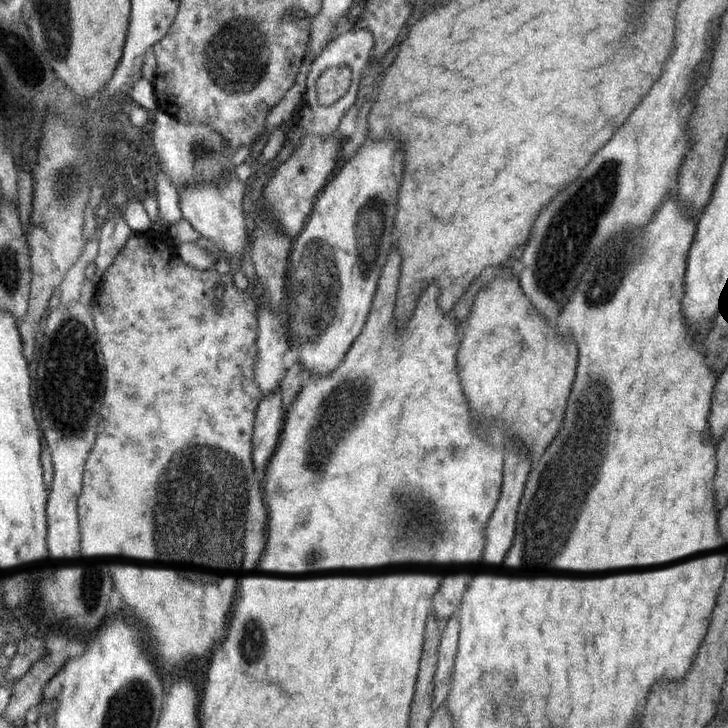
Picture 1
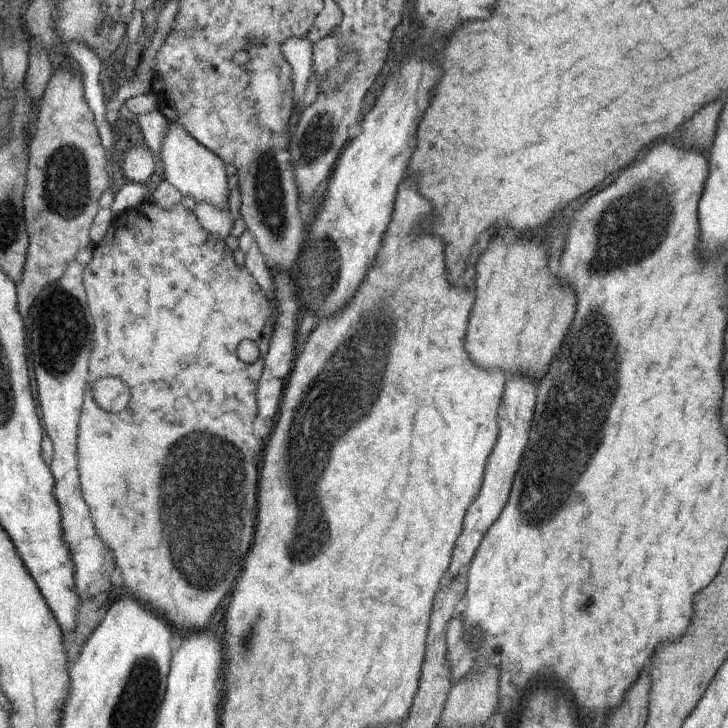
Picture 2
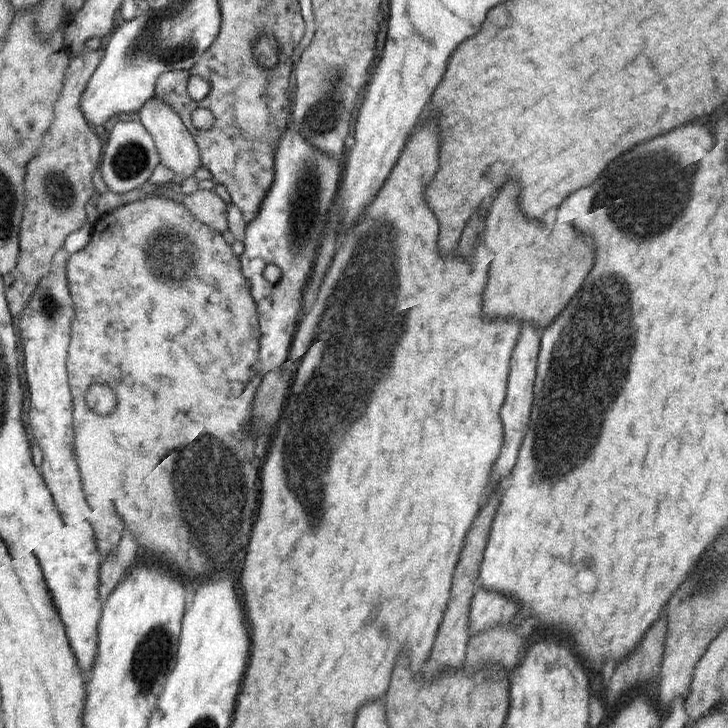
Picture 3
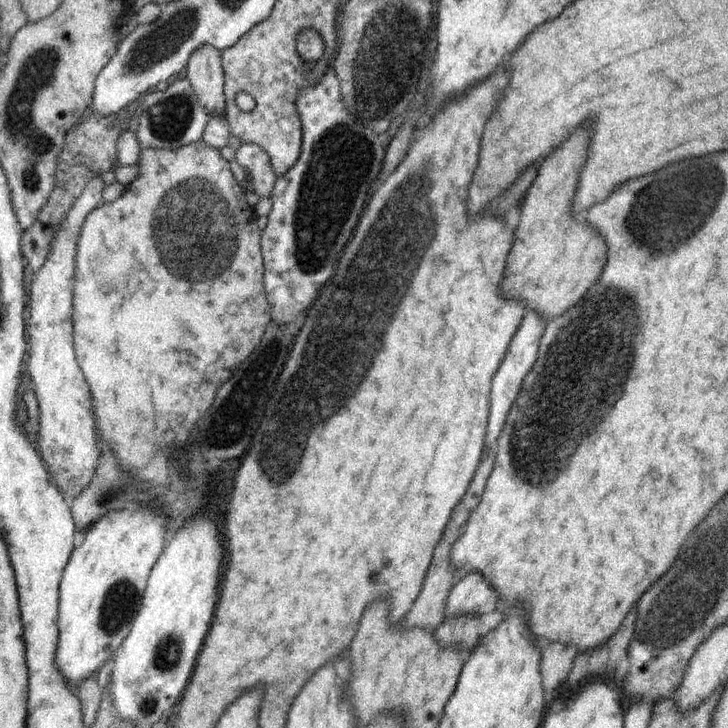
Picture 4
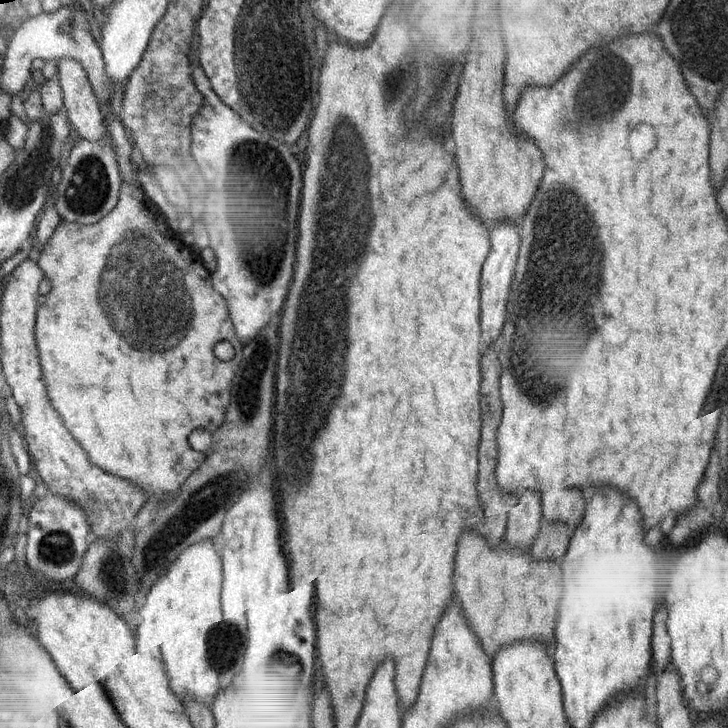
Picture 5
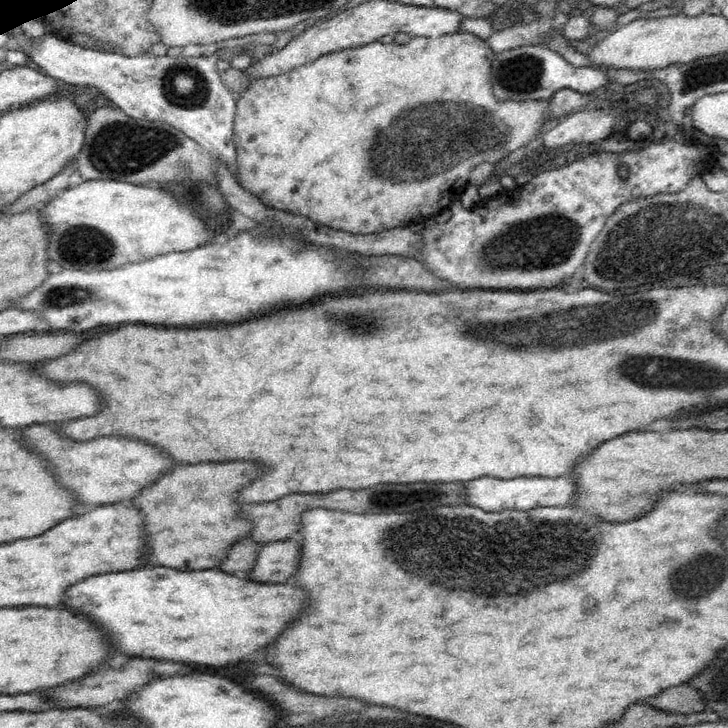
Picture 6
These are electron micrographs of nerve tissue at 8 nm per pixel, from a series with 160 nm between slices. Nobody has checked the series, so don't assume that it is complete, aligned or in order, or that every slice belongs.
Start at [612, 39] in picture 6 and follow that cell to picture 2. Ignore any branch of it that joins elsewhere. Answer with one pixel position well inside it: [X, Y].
[196, 171]

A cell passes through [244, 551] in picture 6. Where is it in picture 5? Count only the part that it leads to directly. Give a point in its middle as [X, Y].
[552, 542]

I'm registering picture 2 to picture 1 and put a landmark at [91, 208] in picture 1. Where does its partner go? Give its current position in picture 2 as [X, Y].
[90, 201]

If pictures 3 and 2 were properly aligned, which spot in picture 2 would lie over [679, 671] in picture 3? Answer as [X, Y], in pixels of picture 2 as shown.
[670, 676]

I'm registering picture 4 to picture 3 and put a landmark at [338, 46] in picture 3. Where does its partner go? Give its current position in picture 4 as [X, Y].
[386, 41]

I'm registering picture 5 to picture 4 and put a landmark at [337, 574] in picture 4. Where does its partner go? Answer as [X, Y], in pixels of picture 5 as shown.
[420, 566]

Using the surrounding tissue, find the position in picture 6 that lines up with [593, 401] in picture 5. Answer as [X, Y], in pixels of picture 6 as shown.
[360, 606]

